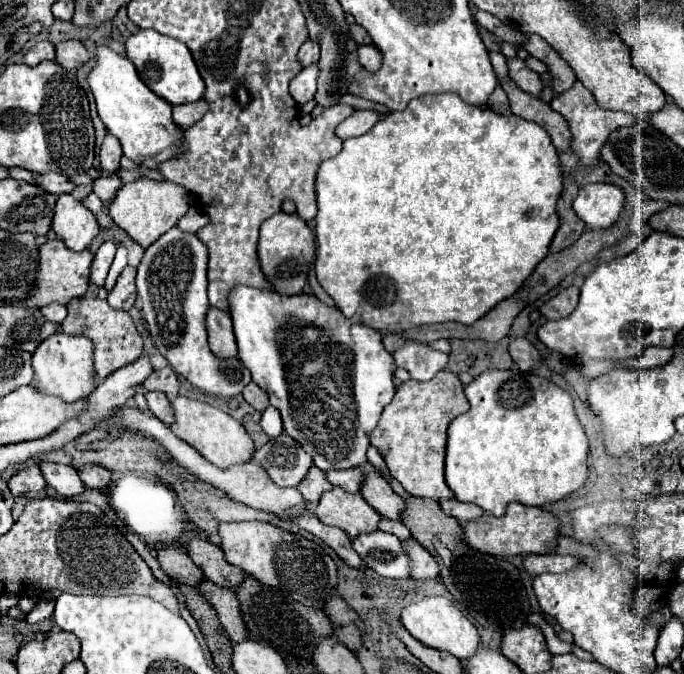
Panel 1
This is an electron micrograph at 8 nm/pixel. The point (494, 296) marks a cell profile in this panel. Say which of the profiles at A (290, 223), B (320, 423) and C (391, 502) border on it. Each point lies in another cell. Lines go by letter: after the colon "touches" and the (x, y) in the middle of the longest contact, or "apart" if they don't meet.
A: touches (315, 242)
B: touches (358, 320)
C: apart

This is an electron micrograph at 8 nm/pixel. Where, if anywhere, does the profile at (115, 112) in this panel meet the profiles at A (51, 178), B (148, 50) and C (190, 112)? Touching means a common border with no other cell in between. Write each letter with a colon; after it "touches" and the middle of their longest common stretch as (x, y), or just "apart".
A: apart
B: touches (145, 83)
C: touches (173, 121)

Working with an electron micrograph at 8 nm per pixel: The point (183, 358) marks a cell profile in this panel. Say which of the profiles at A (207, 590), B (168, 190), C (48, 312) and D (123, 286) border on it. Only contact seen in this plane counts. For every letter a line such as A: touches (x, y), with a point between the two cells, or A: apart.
A: apart
B: touches (160, 236)
C: apart
D: touches (135, 286)

